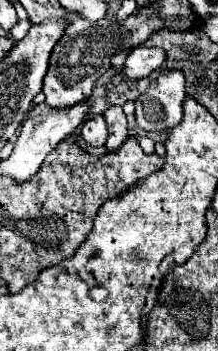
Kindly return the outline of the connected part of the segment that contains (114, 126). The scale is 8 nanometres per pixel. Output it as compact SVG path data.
M110 106L104 112L106 126L108 126L108 140L106 140L106 150L118 150L126 140L128 140L128 124L126 124L126 114L122 112L120 106Z

